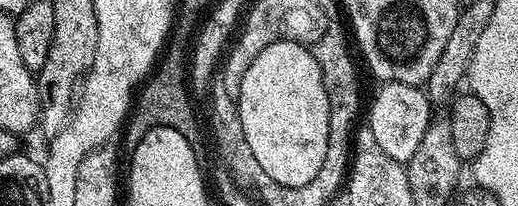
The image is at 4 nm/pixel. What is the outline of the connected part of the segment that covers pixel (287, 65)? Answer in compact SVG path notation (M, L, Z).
M294 39L276 40L261 49L241 77L238 110L241 129L253 157L280 187L309 185L325 161L329 141L329 97L319 68L320 60Z

